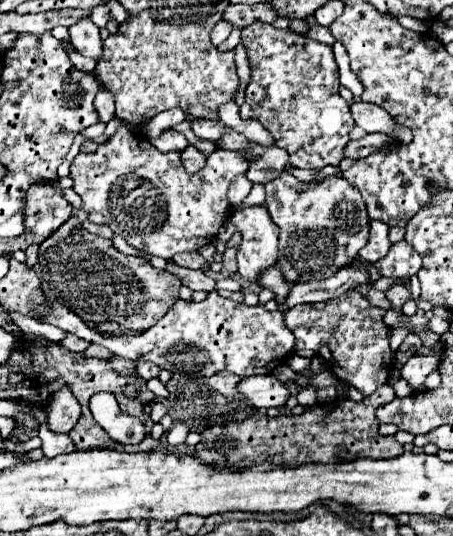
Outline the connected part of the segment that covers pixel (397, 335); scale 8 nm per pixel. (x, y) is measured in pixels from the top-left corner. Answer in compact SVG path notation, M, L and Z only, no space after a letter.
M406 327L392 329L392 333L390 333L390 349L392 349L392 353L396 353L396 351L398 351L400 343L402 343L402 339L404 339L408 333L410 333L410 331L408 331Z

